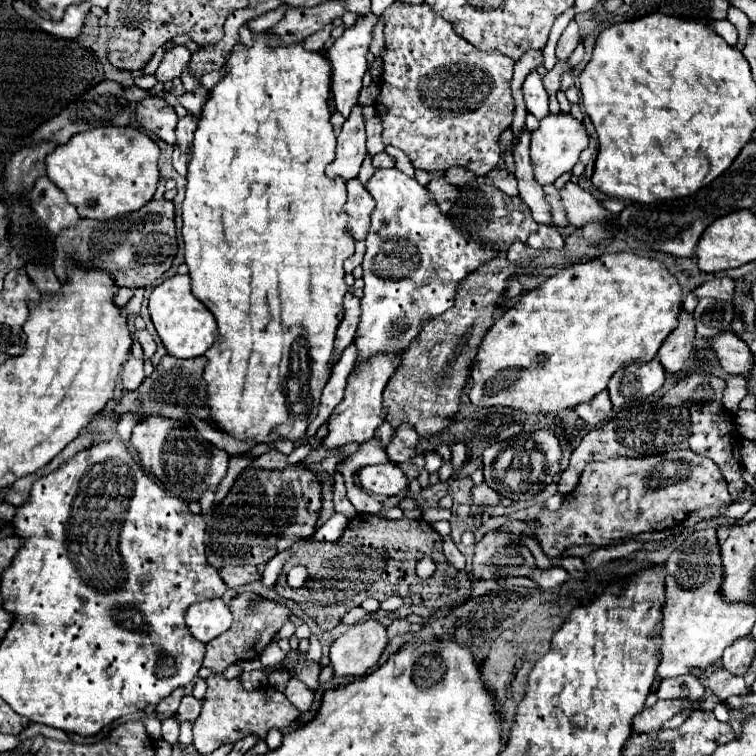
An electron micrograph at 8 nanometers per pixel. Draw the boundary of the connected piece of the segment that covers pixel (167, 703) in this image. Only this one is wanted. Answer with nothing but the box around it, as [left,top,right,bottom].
[156,688,184,714]

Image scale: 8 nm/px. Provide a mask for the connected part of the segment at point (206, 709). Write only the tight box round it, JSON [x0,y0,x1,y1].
[194,676,300,754]

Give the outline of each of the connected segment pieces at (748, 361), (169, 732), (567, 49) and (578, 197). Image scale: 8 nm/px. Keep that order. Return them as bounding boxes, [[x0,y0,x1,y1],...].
[[712,332,754,376],[162,718,180,746],[556,20,580,60],[560,182,614,226]]

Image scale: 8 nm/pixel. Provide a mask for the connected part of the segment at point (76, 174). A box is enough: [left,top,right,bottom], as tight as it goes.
[46,126,160,220]

